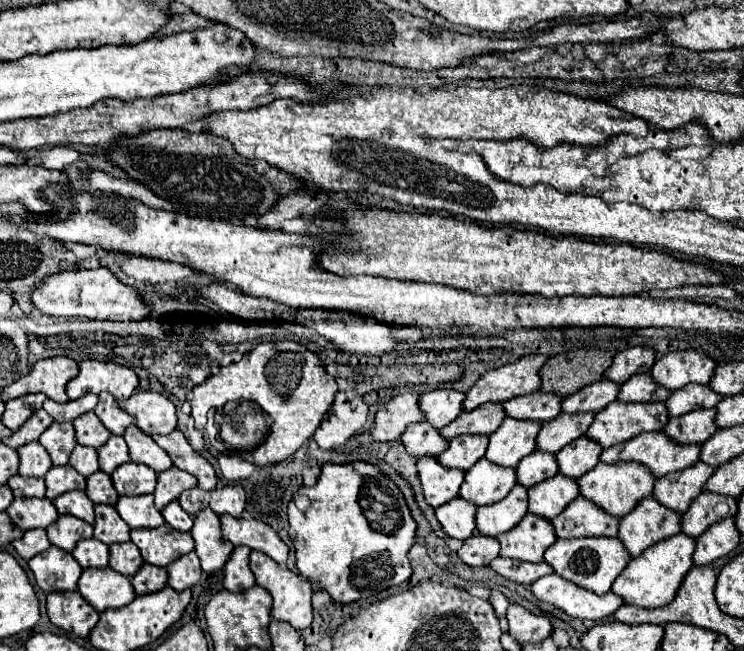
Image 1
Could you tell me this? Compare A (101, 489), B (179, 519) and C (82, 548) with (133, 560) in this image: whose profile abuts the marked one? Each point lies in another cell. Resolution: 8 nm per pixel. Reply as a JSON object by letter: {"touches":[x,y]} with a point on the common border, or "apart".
{"A":"apart","B":"apart","C":{"touches":[108,555]}}

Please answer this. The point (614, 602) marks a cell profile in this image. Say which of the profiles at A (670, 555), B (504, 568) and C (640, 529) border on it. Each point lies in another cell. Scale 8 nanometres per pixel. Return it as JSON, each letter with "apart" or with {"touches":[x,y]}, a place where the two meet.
{"A":{"touches":[618,594]},"B":{"touches":[541,577]},"C":"apart"}

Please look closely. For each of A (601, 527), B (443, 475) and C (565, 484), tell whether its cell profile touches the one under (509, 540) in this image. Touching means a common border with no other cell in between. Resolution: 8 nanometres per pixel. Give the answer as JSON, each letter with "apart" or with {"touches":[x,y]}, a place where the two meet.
{"A":{"touches":[553,529]},"B":"apart","C":{"touches":[538,516]}}

